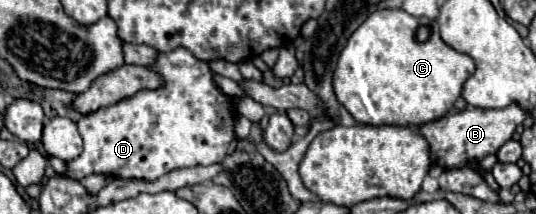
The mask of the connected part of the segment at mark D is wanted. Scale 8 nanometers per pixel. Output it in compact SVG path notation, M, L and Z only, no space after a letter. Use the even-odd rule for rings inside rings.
M178 47L170 53L160 53L150 69L158 71L164 79L164 85L158 91L140 91L138 95L124 99L114 107L102 107L78 121L78 131L84 139L84 151L78 159L68 163L68 177L82 179L92 173L102 173L122 179L154 181L166 171L194 165L214 165L226 157L230 143L236 139L234 113L230 99L214 85L208 63L196 59L184 47Z

